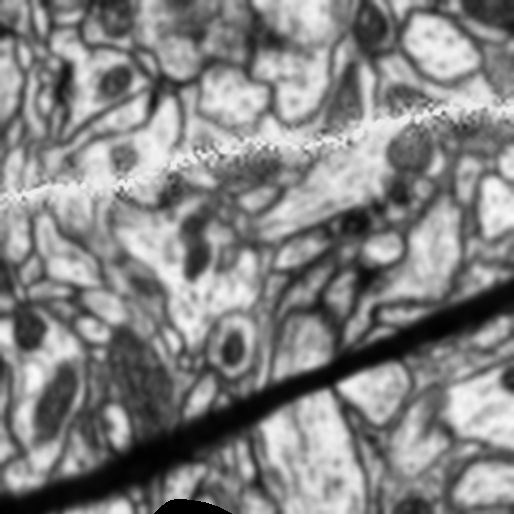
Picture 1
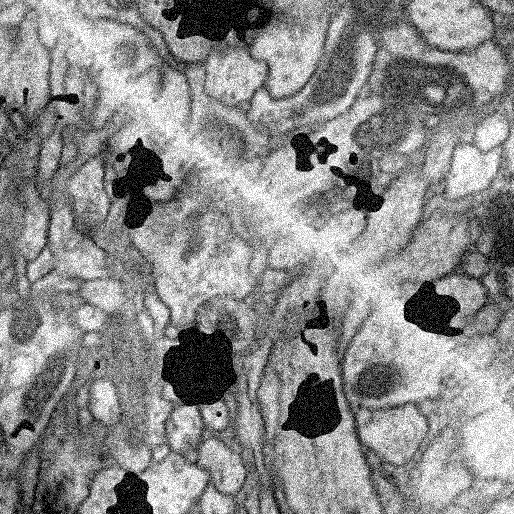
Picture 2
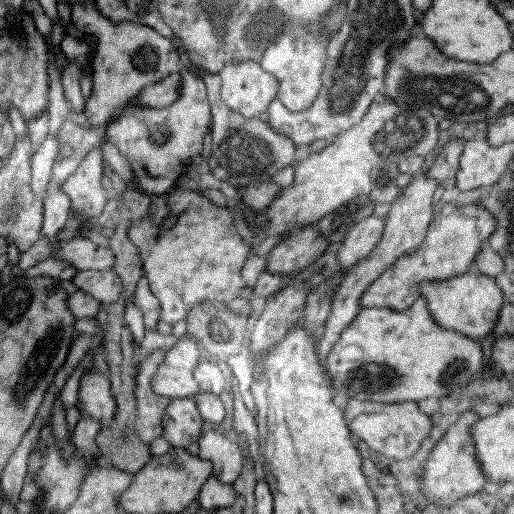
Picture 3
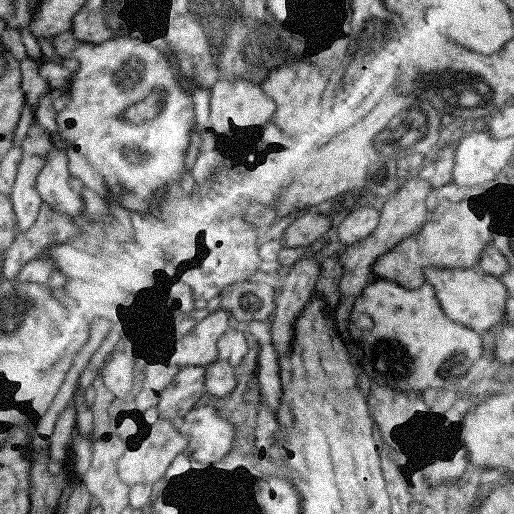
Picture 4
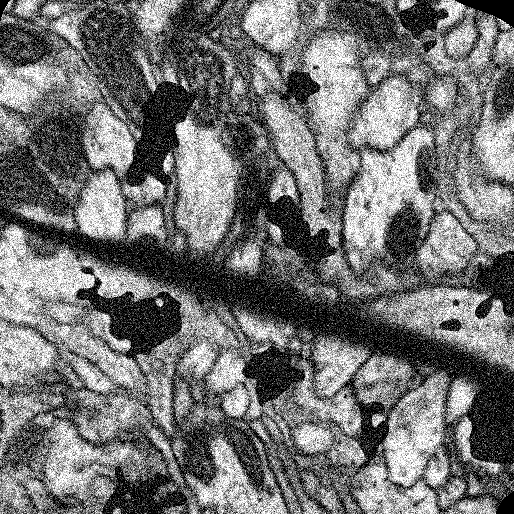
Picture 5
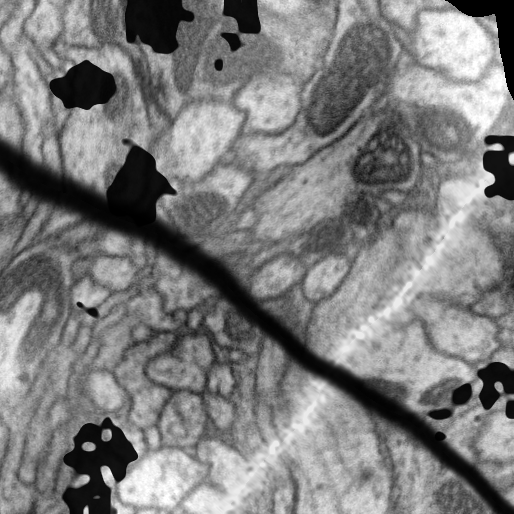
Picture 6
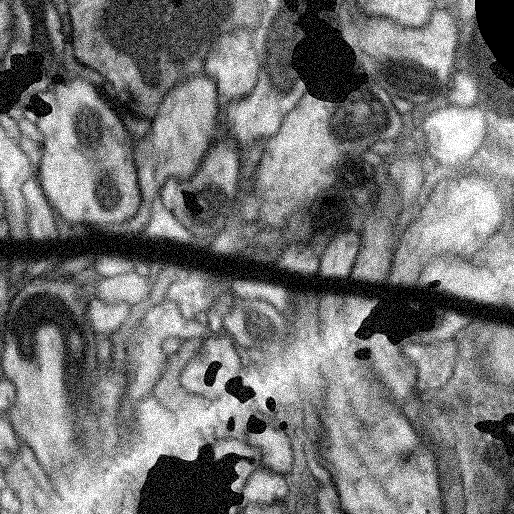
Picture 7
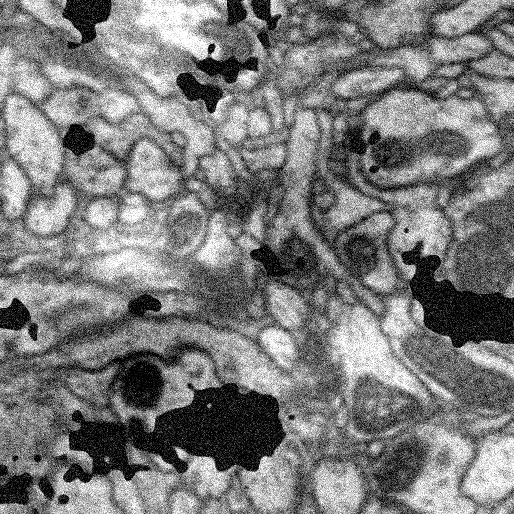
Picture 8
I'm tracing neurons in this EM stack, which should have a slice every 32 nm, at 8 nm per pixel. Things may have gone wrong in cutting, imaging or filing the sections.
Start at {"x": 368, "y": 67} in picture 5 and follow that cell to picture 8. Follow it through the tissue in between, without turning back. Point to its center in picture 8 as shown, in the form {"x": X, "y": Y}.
{"x": 236, "y": 501}

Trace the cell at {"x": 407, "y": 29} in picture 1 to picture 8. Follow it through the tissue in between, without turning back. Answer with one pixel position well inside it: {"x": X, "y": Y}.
{"x": 502, "y": 460}

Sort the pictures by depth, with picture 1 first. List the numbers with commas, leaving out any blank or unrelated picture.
1, 2, 3, 4, 5, 6, 7, 8

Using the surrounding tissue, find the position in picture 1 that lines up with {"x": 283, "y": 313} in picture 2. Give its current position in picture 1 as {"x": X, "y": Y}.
{"x": 282, "y": 319}

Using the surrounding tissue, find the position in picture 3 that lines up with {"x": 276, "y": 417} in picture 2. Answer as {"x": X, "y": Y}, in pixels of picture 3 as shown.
{"x": 265, "y": 410}

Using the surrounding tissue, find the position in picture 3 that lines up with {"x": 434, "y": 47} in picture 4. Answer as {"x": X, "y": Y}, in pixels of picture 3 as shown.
{"x": 430, "y": 57}

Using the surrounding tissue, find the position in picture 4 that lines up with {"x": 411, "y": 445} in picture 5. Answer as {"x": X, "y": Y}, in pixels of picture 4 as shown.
{"x": 143, "y": 459}

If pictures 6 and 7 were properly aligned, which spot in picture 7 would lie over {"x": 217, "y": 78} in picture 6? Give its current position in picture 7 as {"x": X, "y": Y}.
{"x": 183, "y": 54}

